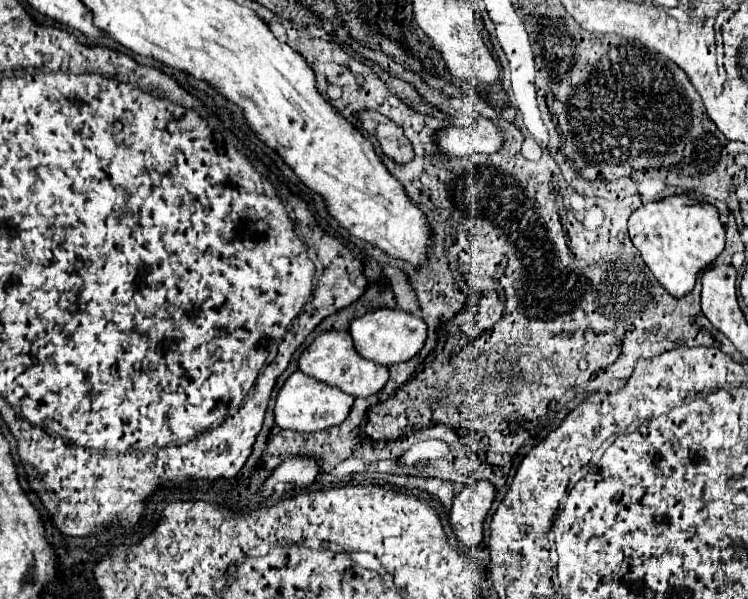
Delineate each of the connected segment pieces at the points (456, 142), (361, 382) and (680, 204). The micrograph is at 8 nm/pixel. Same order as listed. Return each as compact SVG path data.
M480 118L480 122L466 128L444 128L436 136L442 152L452 156L470 156L474 152L494 154L504 144L504 132L488 118Z
M324 332L314 338L314 342L304 350L304 354L298 360L300 370L312 378L318 378L326 384L334 384L346 394L352 394L354 398L372 396L384 388L388 382L388 368L382 364L376 364L372 360L362 358L352 342L352 336L348 332Z
M676 194L636 208L628 218L628 236L658 282L680 298L694 288L698 272L724 250L726 232L718 220L716 206L706 202L690 206L688 196Z

